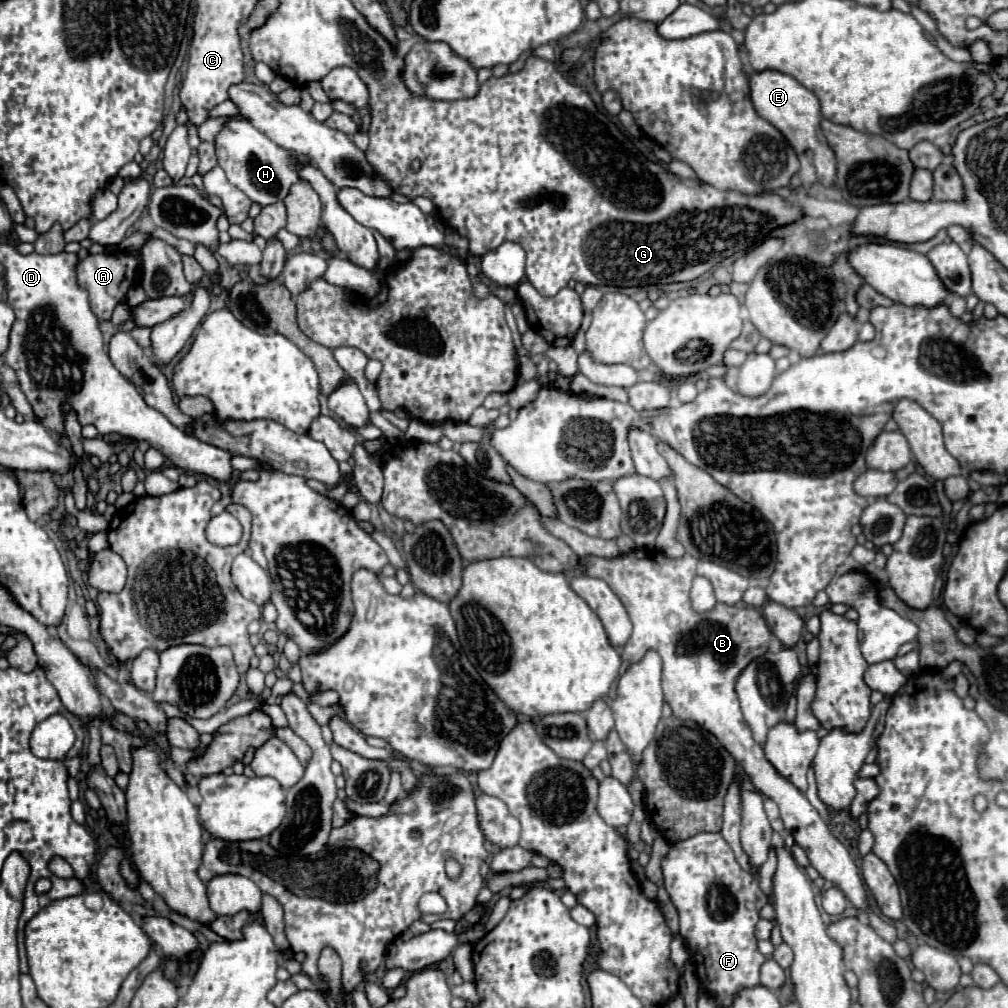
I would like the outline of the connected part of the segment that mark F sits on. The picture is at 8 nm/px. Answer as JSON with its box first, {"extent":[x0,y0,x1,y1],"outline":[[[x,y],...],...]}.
{"extent":[662,831,768,1005],"outline":[[[702,831],[690,839],[674,843],[670,847],[670,853],[662,861],[662,871],[664,887],[680,917],[680,935],[684,937],[688,953],[694,961],[694,969],[698,973],[702,989],[714,995],[718,1003],[732,1005],[734,993],[746,987],[760,985],[760,967],[766,957],[756,947],[754,927],[760,919],[760,909],[768,903],[768,897],[760,891],[756,877],[748,871],[742,871],[734,857],[734,851],[720,833]]]}

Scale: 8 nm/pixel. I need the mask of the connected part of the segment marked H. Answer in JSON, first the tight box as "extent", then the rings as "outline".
{"extent":[214,119,300,205],"outline":[[[228,119],[222,131],[218,133],[214,145],[216,145],[218,165],[226,171],[228,181],[238,189],[242,189],[252,201],[260,205],[282,201],[288,195],[292,183],[300,179],[294,153],[272,143],[264,133],[252,127],[252,123],[246,119]]]}

